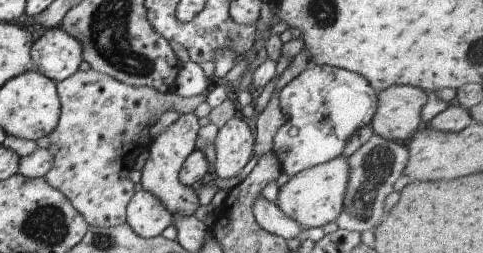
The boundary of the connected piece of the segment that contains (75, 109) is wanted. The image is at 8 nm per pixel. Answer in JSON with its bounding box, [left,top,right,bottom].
[44,70,205,227]

